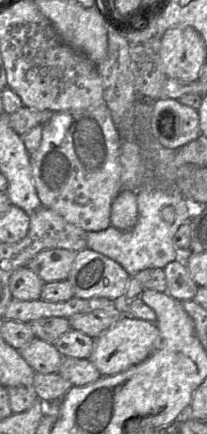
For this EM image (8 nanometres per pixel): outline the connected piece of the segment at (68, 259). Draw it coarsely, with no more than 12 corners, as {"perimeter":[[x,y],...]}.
{"perimeter":[[46,249],[26,266],[44,283],[65,281],[76,253]]}

